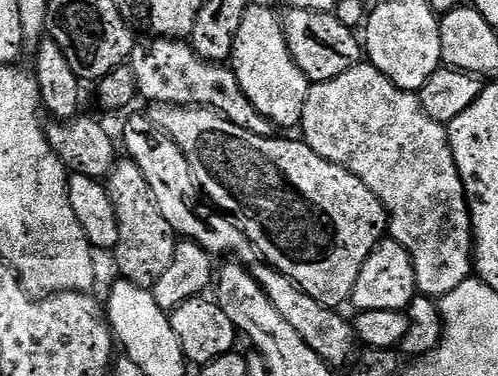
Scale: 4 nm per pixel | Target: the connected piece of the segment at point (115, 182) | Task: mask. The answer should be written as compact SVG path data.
M119 159L105 185L112 206L116 208L116 222L120 222L120 242L112 249L117 275L136 286L152 290L172 263L172 254L176 254L180 243L179 237L168 218L160 214L160 206L148 186L148 178L144 178L144 170L140 170L134 160Z

